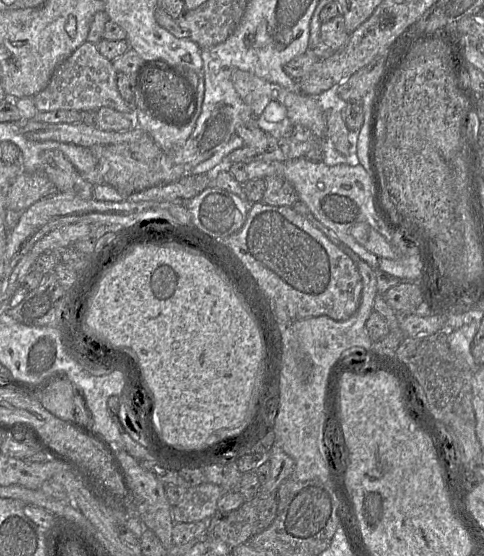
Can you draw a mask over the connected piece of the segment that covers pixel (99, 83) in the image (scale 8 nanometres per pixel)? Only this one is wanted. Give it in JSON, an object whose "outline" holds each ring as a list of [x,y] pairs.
{"outline":[[[85,42],[56,68],[48,86],[33,97],[35,106],[38,112],[98,111],[103,107],[109,107],[132,116],[132,106],[119,93],[116,76],[117,71],[112,62],[99,53],[97,44]]]}

